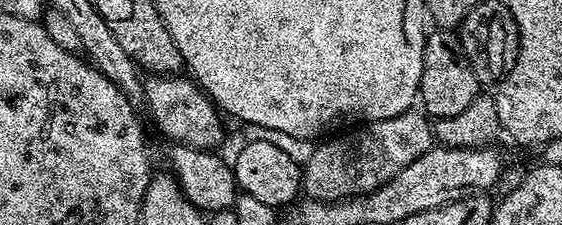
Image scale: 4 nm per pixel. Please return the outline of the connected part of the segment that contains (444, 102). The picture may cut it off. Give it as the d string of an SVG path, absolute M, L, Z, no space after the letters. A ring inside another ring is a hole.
M436 29L429 32L424 39L424 54L422 55L422 79L420 80L419 104L429 118L439 119L458 115L476 97L481 96L482 86L466 55L462 51L462 43L455 32L447 29Z

